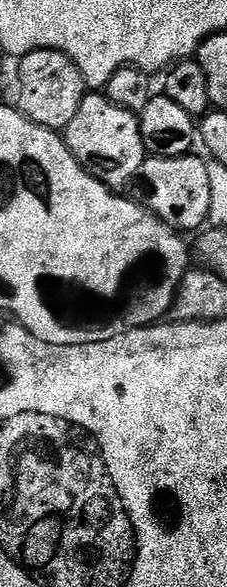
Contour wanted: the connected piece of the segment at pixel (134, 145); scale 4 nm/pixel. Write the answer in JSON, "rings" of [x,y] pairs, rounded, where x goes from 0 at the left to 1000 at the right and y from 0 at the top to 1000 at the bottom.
{"rings":[[[374,162],[361,181],[344,181],[344,194],[308,201],[308,208],[273,221],[273,230],[282,247],[308,256],[308,262],[326,262],[335,274],[419,307],[445,307],[480,320],[524,322],[524,313],[617,300],[617,286],[643,271],[617,227],[617,199],[604,193],[485,174],[471,162]]]}

